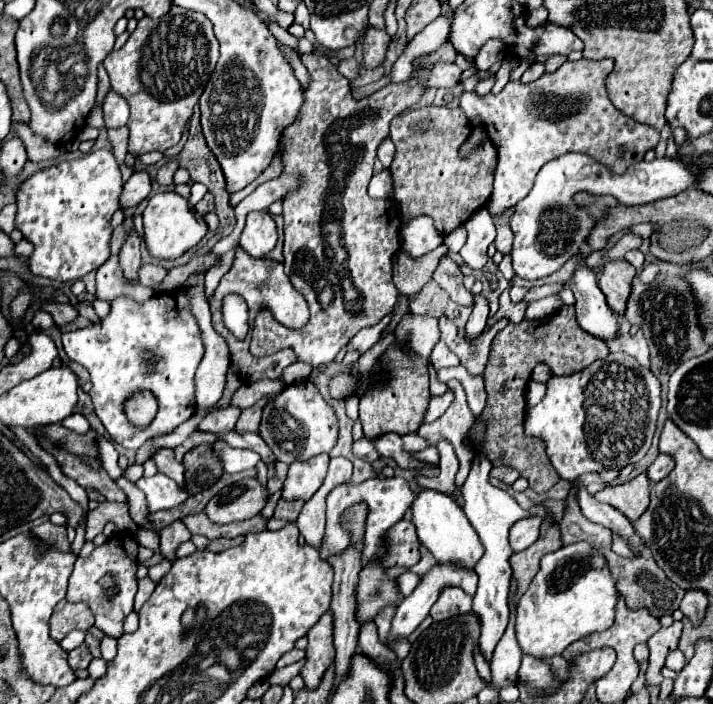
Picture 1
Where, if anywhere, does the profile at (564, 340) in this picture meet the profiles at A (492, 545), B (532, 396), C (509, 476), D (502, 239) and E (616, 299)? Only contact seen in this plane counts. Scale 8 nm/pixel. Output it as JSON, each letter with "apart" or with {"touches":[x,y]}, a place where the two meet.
{"A":{"touches":[483,441]},"B":{"touches":[524,394]},"C":{"touches":[510,466]},"D":"apart","E":"apart"}

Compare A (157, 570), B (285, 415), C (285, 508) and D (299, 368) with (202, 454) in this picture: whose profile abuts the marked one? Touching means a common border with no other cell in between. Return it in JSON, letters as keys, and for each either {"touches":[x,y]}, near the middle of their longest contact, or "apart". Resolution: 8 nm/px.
{"A":"apart","B":"apart","C":"apart","D":"apart"}

